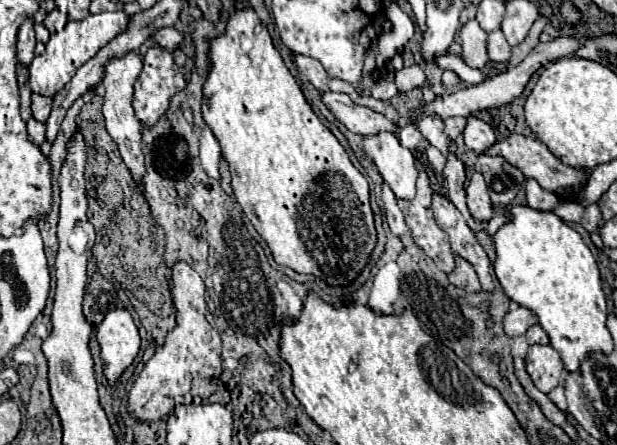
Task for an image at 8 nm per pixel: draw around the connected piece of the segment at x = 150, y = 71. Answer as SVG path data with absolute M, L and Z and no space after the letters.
M153 45L145 57L143 57L143 71L135 83L135 97L133 97L133 107L135 107L135 115L141 123L145 125L155 125L159 121L159 117L167 111L169 107L169 99L181 91L185 87L185 79L179 75L177 71L177 65L173 61L173 55L171 51L159 47L159 45Z

